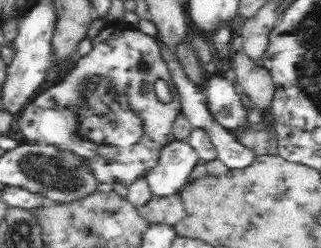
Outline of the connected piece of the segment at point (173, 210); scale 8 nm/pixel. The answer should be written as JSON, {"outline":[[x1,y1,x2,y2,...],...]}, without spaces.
{"outline":[[174,194,165,198,153,197,138,209,141,218,151,224,164,224,173,227,185,218,185,206,181,197]]}

